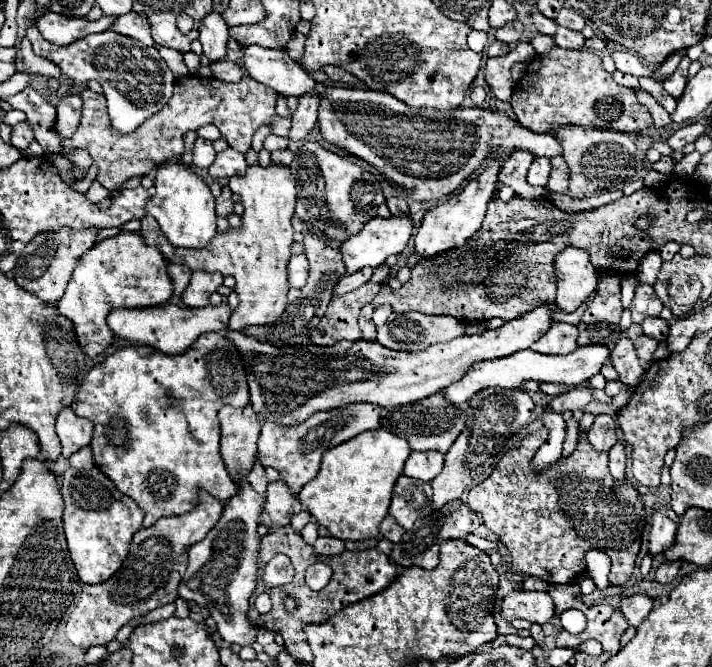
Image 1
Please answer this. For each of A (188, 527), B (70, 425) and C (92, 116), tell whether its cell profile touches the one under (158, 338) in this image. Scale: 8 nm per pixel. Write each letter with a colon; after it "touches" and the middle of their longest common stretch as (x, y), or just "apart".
A: apart
B: apart
C: apart

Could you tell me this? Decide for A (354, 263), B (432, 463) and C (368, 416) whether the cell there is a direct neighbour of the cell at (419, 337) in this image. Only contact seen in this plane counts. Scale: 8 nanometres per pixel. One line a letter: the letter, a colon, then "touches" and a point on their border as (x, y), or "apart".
A: apart
B: apart
C: apart

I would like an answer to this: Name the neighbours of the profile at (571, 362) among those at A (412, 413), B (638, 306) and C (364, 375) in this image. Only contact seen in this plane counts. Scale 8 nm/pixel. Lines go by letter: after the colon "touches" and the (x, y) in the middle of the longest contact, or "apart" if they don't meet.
A: touches (449, 401)
B: apart
C: touches (482, 360)

